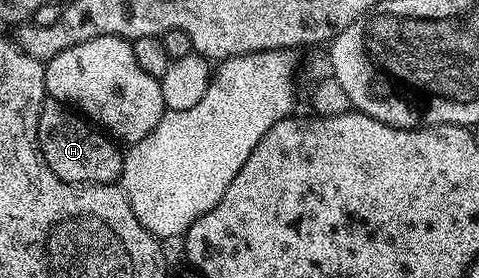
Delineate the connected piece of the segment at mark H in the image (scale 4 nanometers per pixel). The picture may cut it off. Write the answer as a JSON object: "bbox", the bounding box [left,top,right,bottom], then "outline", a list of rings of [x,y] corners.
{"bbox":[38,98,124,183],"outline":[[[47,98],[38,115],[38,150],[48,169],[65,183],[114,183],[122,174],[124,155],[119,144],[57,99]]]}

